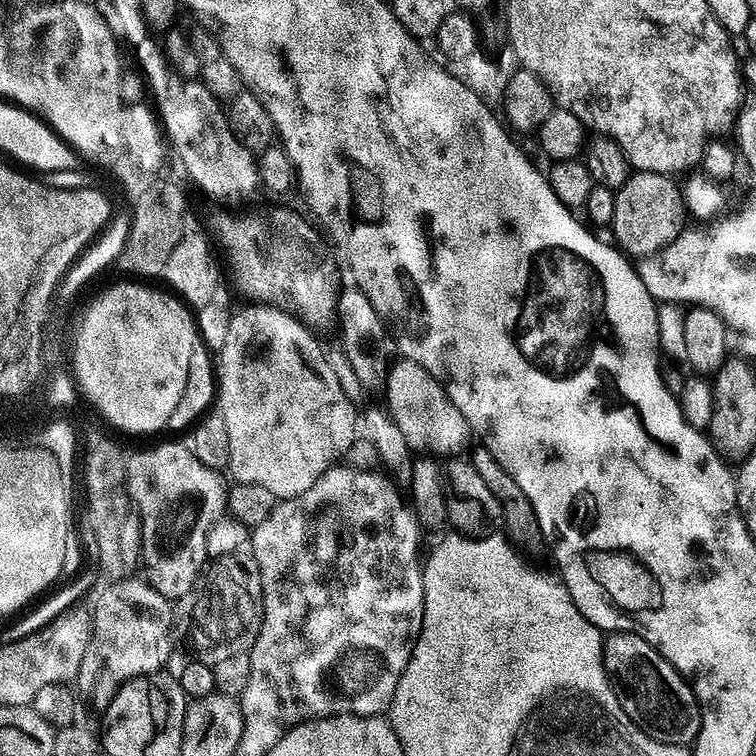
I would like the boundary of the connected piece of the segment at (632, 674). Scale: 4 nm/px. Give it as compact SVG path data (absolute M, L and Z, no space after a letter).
M633 632L603 637L604 669L626 714L647 736L667 744L691 745L700 732L700 703L692 685L646 638Z

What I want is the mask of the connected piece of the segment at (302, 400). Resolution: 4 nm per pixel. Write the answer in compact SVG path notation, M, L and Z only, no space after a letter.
M249 303L248 308L241 312L232 312L230 326L227 331L226 342L218 352L218 363L215 365L218 377L218 410L222 418L226 418L226 431L230 437L230 462L227 471L232 472L232 480L235 483L254 482L254 486L262 486L274 494L277 501L289 500L298 494L306 494L322 474L333 467L337 462L343 461L346 450L350 447L350 442L358 439L358 408L352 405L352 400L348 397L348 392L344 389L344 384L340 381L338 373L332 369L332 364L328 361L326 353L320 349L320 344L315 340L313 329L296 320L289 312L283 312L281 308L271 308L269 304Z

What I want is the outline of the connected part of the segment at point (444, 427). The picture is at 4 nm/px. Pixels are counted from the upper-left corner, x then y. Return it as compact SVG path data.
M403 358L397 361L397 364L395 361L388 369L382 399L398 430L402 430L402 438L406 438L412 449L425 448L428 451L425 453L436 458L459 457L463 453L460 451L467 446L468 439L473 439L474 430L468 425L466 418L462 418L462 410L458 410L458 406L450 402L449 389L425 368L418 366L418 362Z

